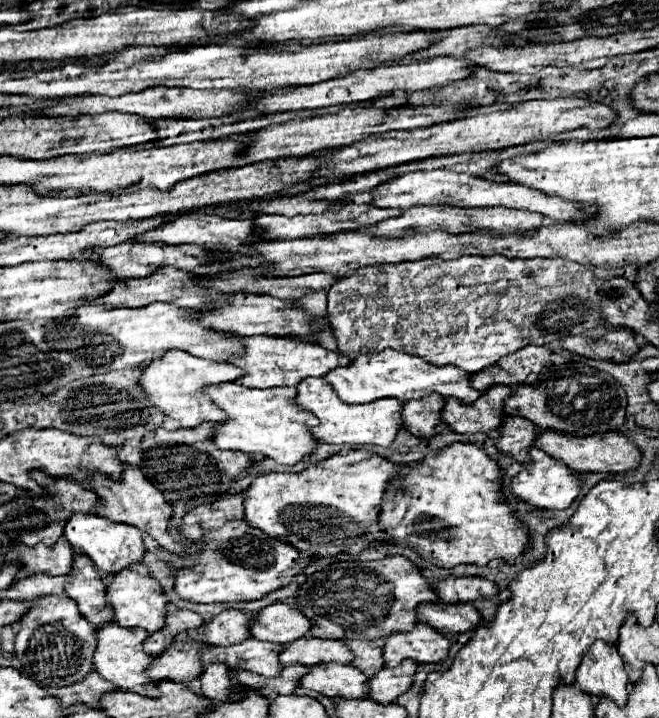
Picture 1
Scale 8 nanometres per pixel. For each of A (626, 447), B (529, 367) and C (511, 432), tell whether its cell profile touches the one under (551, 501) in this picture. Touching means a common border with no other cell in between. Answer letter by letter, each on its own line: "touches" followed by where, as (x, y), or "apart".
A: touches (556, 459)
B: apart
C: touches (530, 455)

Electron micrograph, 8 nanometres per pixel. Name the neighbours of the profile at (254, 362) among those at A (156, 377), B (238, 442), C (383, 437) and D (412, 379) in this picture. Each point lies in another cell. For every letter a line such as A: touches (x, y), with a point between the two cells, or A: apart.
A: touches (240, 368)
B: touches (264, 387)
C: touches (308, 377)
D: touches (336, 367)

